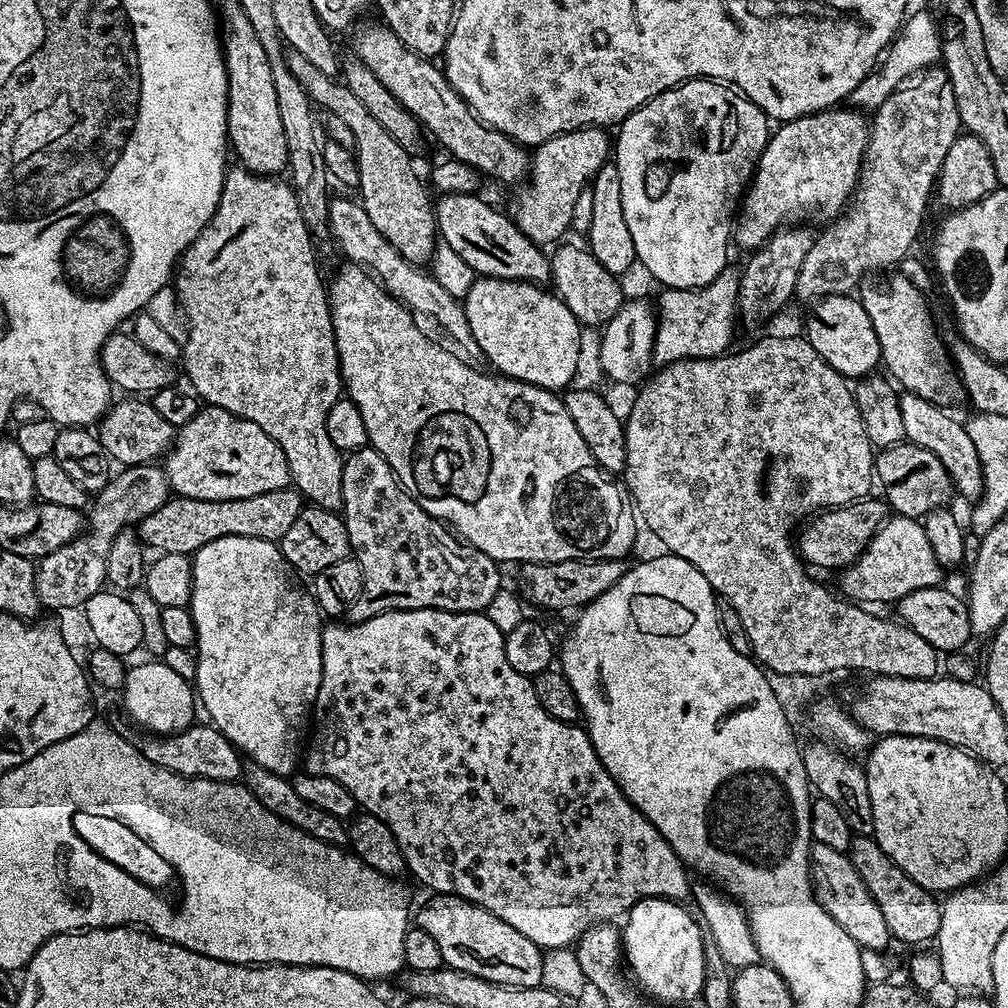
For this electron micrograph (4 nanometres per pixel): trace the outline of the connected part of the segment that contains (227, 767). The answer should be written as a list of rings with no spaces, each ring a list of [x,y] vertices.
[[[193,723],[191,728],[183,728],[181,732],[171,734],[152,734],[148,740],[139,741],[140,753],[154,766],[162,766],[162,770],[170,770],[179,776],[202,778],[214,782],[236,782],[241,779],[241,753],[211,723]]]

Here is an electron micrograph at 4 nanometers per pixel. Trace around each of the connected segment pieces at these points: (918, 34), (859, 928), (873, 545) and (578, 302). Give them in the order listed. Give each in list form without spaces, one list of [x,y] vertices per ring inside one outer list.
[[[931,11],[914,12],[905,19],[896,39],[883,53],[878,67],[869,72],[866,78],[862,78],[862,82],[858,82],[854,90],[850,90],[846,101],[847,107],[853,110],[874,110],[879,104],[886,102],[886,98],[894,89],[900,87],[909,78],[923,72],[924,69],[933,67],[941,59],[940,33],[933,13]]]
[[[813,843],[810,849],[810,875],[812,895],[815,896],[816,901],[824,907],[826,914],[834,918],[834,922],[838,922],[838,926],[842,926],[842,930],[846,930],[846,934],[850,934],[850,938],[854,938],[854,942],[860,945],[861,949],[884,950],[888,948],[886,946],[888,940],[890,941],[890,933],[886,926],[886,918],[882,918],[882,910],[878,910],[878,902],[874,902],[870,890],[866,890],[866,882],[862,882],[862,878],[854,870],[847,852],[834,850],[834,846]]]
[[[892,514],[880,525],[860,557],[843,569],[839,591],[861,606],[895,605],[906,594],[914,594],[914,590],[937,587],[941,583],[940,571],[942,565],[934,558],[930,542],[926,542],[923,523],[910,516]]]
[[[561,243],[555,249],[557,252],[553,251],[550,256],[552,261],[550,284],[553,284],[551,287],[569,307],[570,314],[574,314],[574,318],[581,326],[607,324],[626,303],[618,277],[610,274],[610,270],[606,270],[602,262],[598,262],[598,258],[594,258],[594,254],[588,251],[587,247],[580,245],[579,248],[576,244],[563,244]]]

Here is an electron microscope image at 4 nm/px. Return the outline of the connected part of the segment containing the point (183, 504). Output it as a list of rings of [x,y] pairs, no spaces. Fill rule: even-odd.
[[[291,487],[254,494],[254,498],[233,500],[191,500],[185,496],[176,496],[168,499],[157,512],[138,525],[139,541],[149,549],[160,548],[161,553],[181,554],[194,554],[202,546],[227,536],[279,542],[301,512],[300,499],[301,493]]]

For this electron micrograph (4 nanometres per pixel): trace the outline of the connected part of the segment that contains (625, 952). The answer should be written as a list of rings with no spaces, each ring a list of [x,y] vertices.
[[[655,896],[639,900],[622,920],[622,956],[627,971],[656,1002],[665,1000],[668,1004],[680,1004],[683,1000],[696,1000],[703,990],[705,933],[697,917],[691,912],[692,917],[684,907],[683,903]]]

